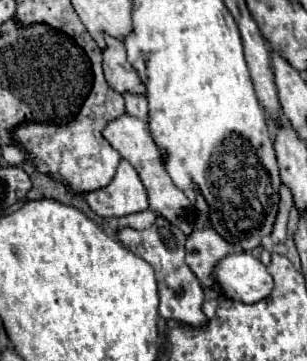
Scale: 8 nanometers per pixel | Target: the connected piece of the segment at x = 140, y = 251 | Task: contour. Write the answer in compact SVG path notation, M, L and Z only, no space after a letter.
M157 217L157 221L149 229L143 229L143 231L135 231L129 227L119 229L117 239L155 269L155 277L159 285L159 315L163 319L175 319L193 327L207 325L207 317L201 311L201 305L205 301L203 287L199 279L193 275L193 271L185 265L183 231L179 231L167 219Z

